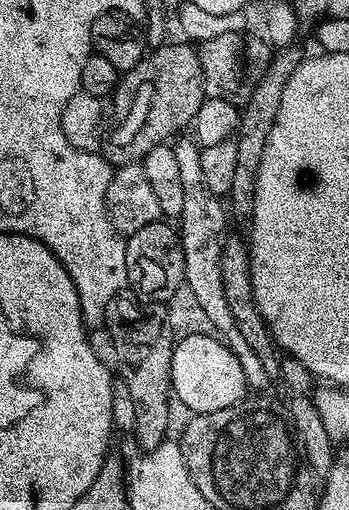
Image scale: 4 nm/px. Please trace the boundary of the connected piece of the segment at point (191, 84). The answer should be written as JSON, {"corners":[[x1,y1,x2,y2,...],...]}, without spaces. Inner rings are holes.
{"corners":[[183,39,178,40,172,45,163,43,156,48,160,49,152,55,151,61,159,65,159,70,136,91,123,122,119,126,116,124,108,132,105,138,105,156,112,166,142,162,149,151,153,151,153,147,170,142,178,129,187,129,197,111,200,111,205,94,199,51,194,44]]}

